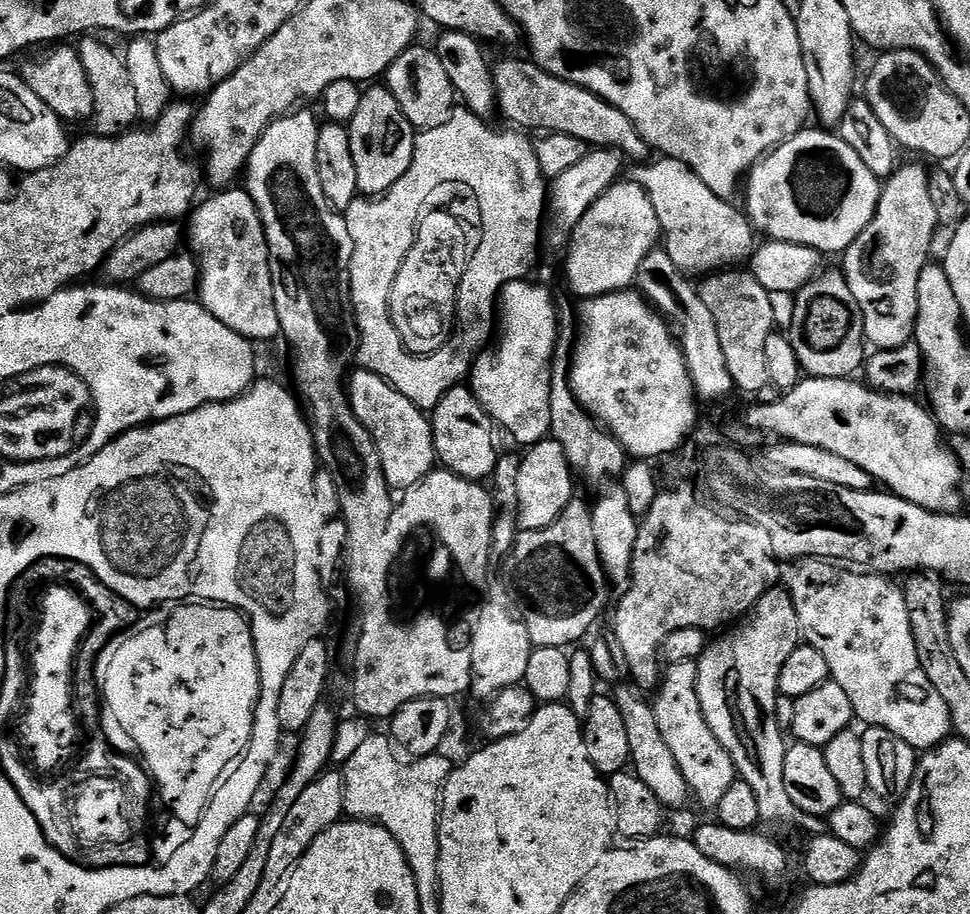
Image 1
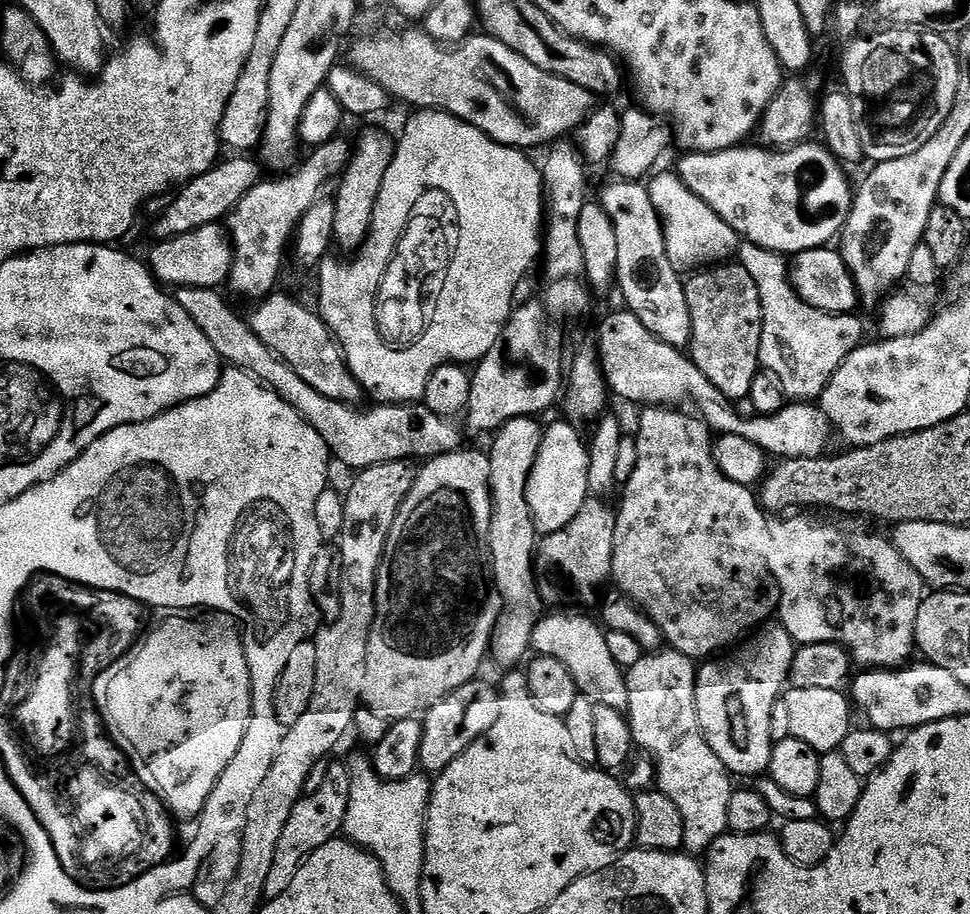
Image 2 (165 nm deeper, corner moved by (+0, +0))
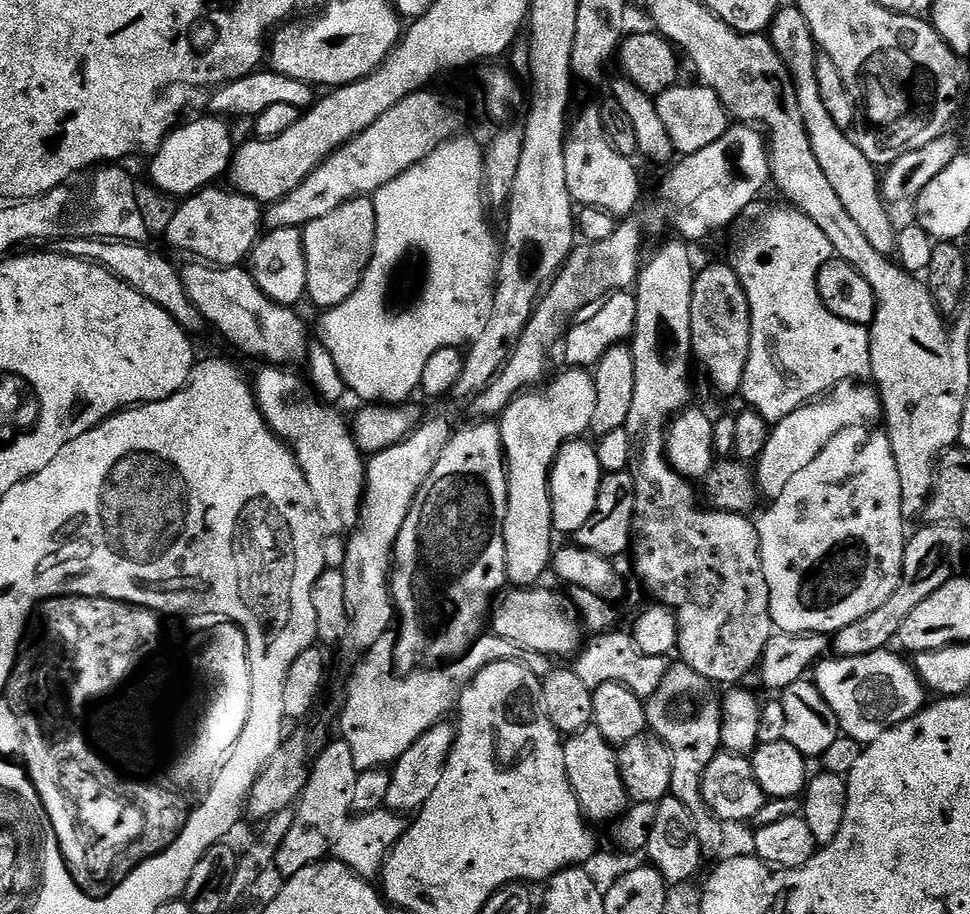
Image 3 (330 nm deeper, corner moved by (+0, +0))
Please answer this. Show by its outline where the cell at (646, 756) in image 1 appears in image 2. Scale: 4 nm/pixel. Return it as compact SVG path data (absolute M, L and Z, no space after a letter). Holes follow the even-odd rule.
M564 610L552 615L556 616L541 615L537 619L532 631L531 651L536 656L549 656L562 662L562 666L570 670L570 678L574 678L577 693L583 694L593 704L627 709L628 691L624 681L626 672L610 655L605 629L597 621L596 625L588 616L576 616L580 614L569 614Z

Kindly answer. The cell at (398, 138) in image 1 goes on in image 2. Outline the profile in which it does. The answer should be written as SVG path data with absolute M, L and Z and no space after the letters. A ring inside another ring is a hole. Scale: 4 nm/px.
M368 132L357 144L351 153L348 167L339 177L340 189L334 195L336 213L334 214L335 247L345 248L355 253L368 238L368 231L372 225L374 206L378 202L378 194L382 190L382 178L386 178L386 170L390 170L390 162L396 153L393 137L384 132Z

